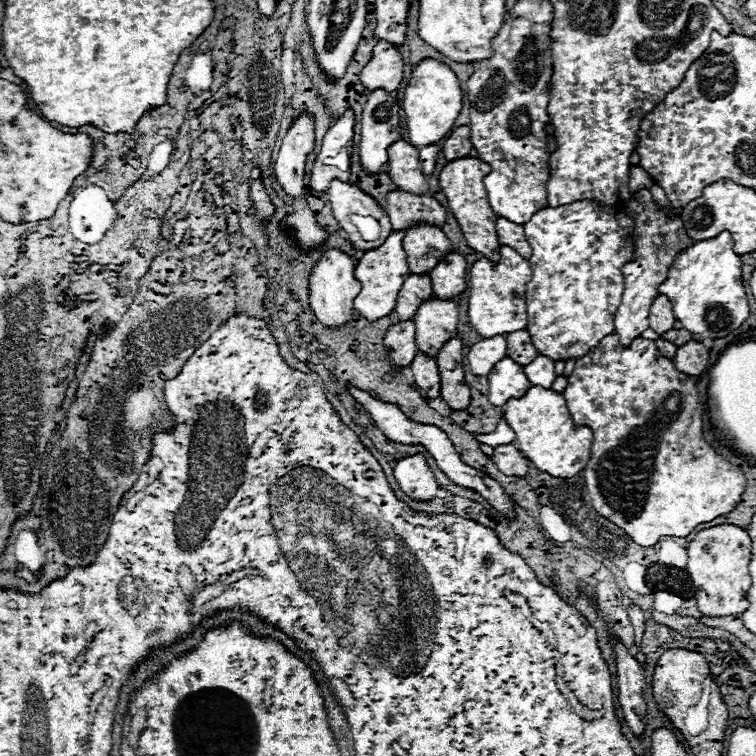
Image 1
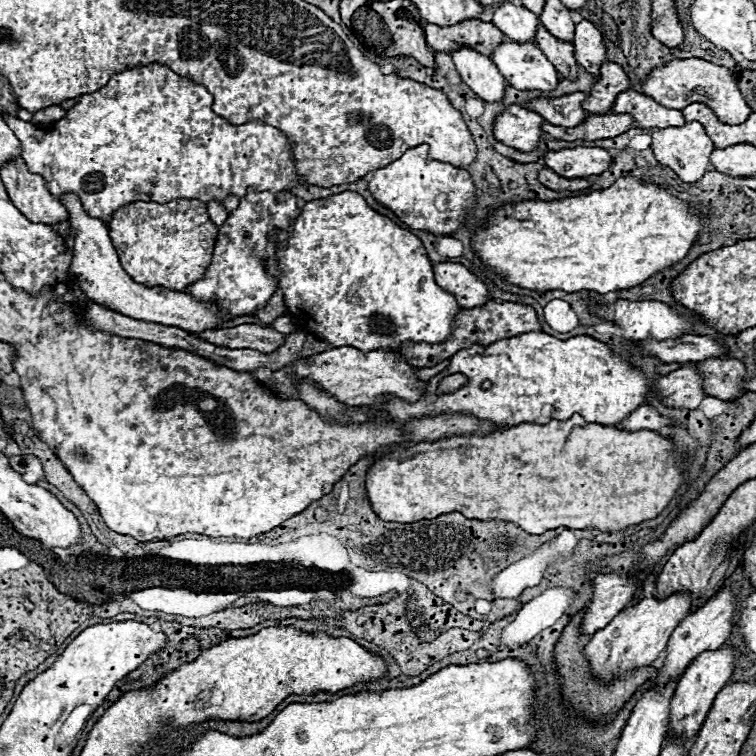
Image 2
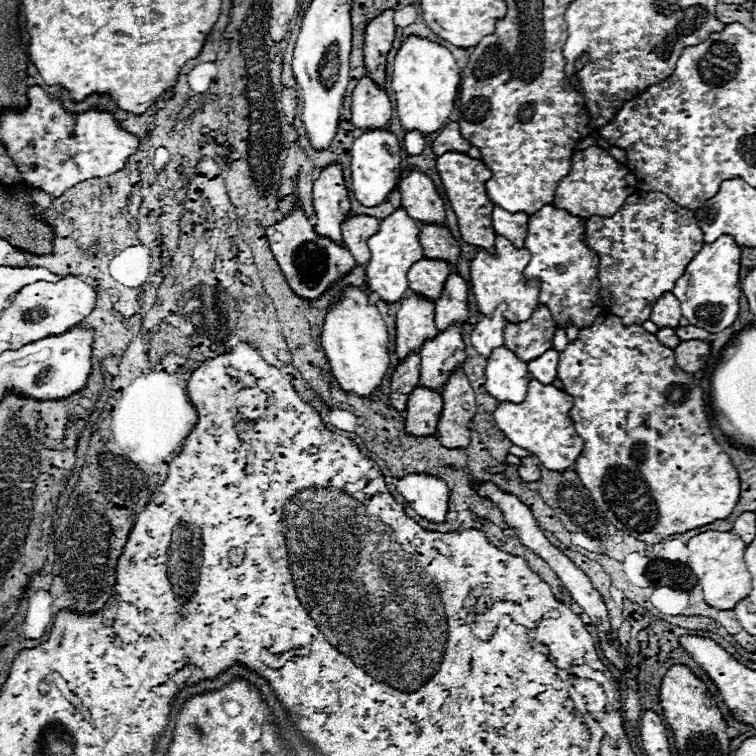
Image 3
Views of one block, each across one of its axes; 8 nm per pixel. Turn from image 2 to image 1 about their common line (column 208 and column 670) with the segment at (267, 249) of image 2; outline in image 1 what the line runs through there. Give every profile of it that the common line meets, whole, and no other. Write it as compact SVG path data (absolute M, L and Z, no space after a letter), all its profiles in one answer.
M722 232L712 240L698 242L682 250L674 258L668 278L658 286L658 292L672 300L676 320L692 334L692 340L696 342L706 338L724 338L738 330L750 316L748 296L742 286L742 262L732 250L730 232Z

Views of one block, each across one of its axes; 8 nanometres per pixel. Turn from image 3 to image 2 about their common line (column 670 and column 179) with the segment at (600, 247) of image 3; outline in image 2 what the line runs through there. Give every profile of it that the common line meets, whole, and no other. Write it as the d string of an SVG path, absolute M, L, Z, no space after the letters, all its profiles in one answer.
M198 200L124 204L112 212L108 230L120 264L130 278L146 286L164 286L168 290L182 290L204 276L218 234L206 206Z

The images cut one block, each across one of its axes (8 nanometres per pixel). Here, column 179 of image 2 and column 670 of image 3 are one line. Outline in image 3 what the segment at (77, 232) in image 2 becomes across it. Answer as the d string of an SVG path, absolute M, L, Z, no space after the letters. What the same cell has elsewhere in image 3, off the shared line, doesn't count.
M672 292L662 294L654 308L652 308L652 316L650 320L658 326L658 328L678 328L678 320L682 318L680 314L680 302L676 300L676 296Z

